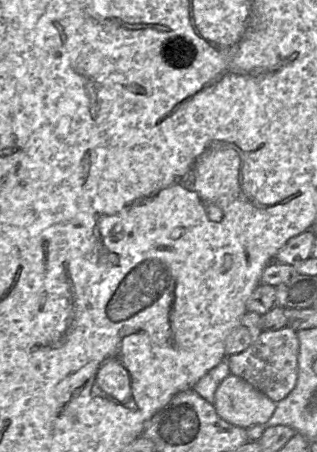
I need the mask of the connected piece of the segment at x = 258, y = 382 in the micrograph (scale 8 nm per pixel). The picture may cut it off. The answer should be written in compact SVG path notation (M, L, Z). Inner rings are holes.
M289 327L263 331L246 350L228 357L230 372L243 378L255 389L278 403L288 396L296 386L298 354L299 339L297 331Z

